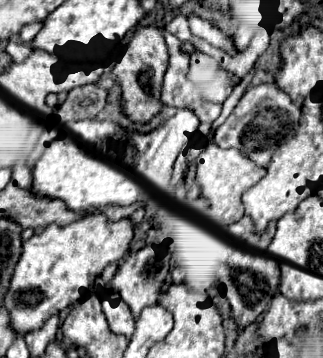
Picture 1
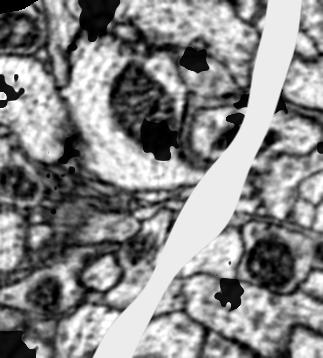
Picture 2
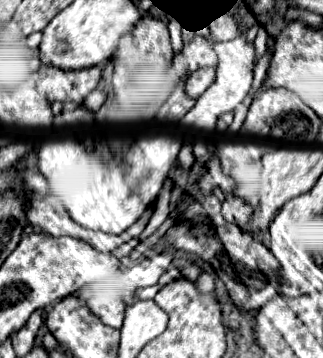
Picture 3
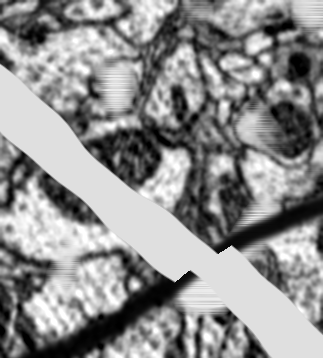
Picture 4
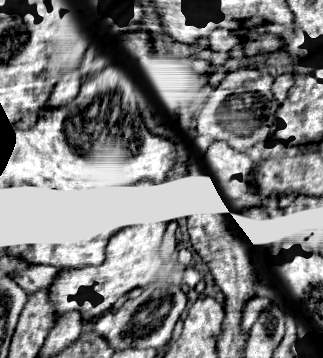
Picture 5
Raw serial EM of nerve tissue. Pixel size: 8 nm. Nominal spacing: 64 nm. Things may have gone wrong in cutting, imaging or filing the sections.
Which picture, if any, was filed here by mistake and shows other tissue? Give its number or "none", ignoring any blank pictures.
none

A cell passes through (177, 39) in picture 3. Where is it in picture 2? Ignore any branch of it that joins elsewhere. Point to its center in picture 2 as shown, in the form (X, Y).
(279, 190)

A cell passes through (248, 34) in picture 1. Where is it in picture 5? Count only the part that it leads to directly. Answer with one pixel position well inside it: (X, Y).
(223, 41)

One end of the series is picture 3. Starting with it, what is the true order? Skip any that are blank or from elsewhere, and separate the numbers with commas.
3, 1, 2, 4, 5

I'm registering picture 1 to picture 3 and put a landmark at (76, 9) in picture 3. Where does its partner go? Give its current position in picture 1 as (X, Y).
(69, 8)

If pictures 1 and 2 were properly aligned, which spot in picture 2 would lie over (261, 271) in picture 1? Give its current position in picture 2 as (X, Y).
(69, 298)

